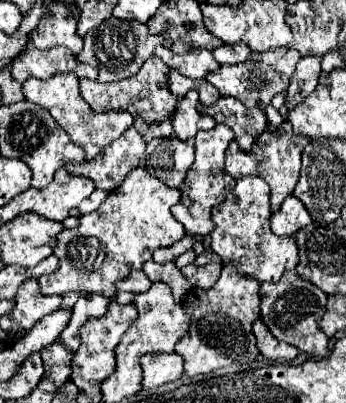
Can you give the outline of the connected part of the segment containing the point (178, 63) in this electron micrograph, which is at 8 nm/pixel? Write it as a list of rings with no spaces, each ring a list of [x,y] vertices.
[[[157,47],[155,53],[173,69],[177,69],[181,75],[191,77],[191,79],[203,79],[207,73],[219,71],[219,63],[213,59],[213,53],[207,49],[193,49],[187,53],[173,53],[167,47]]]

